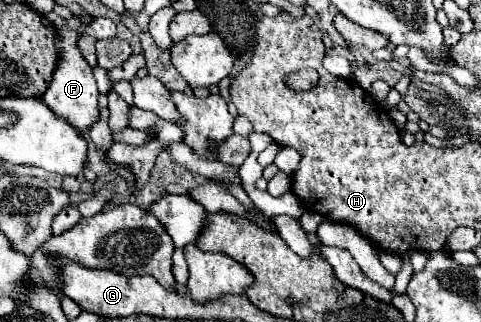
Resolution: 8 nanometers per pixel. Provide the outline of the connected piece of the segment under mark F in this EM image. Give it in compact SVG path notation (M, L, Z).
M58 30L58 38L54 42L56 50L58 50L58 62L52 74L52 82L44 94L44 102L50 106L50 110L58 116L62 116L64 120L68 120L78 132L84 132L88 128L92 128L92 124L98 118L98 88L96 82L92 78L92 68L88 66L88 62L84 60L80 48L78 48L78 40L84 34L78 30Z

